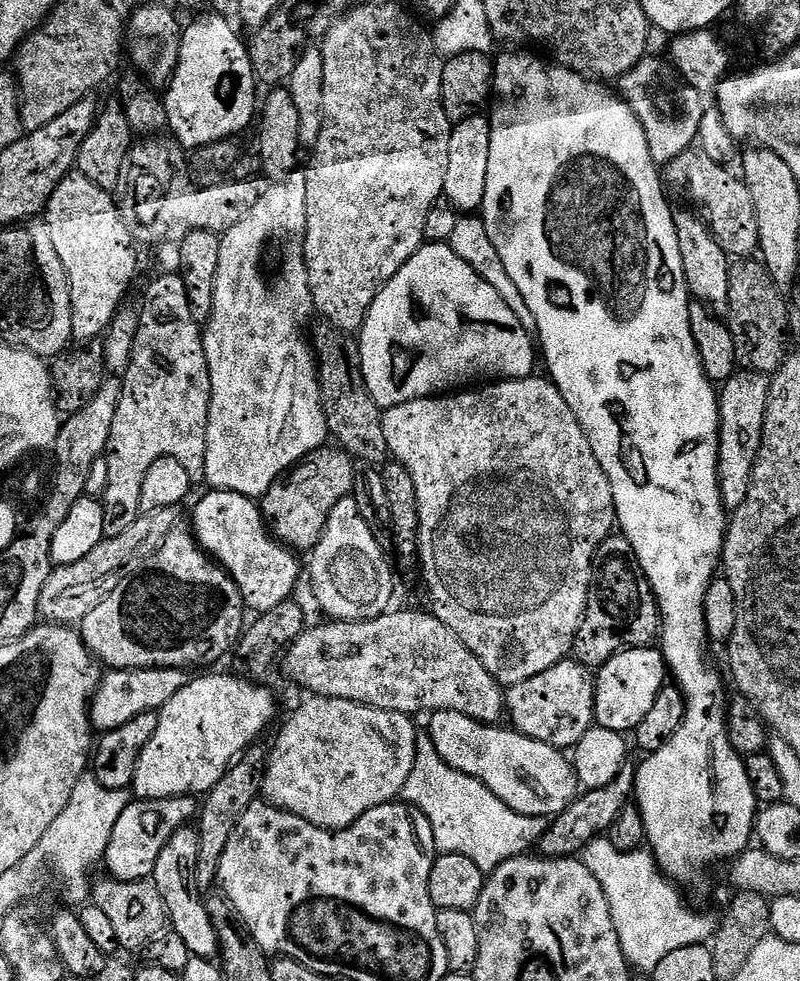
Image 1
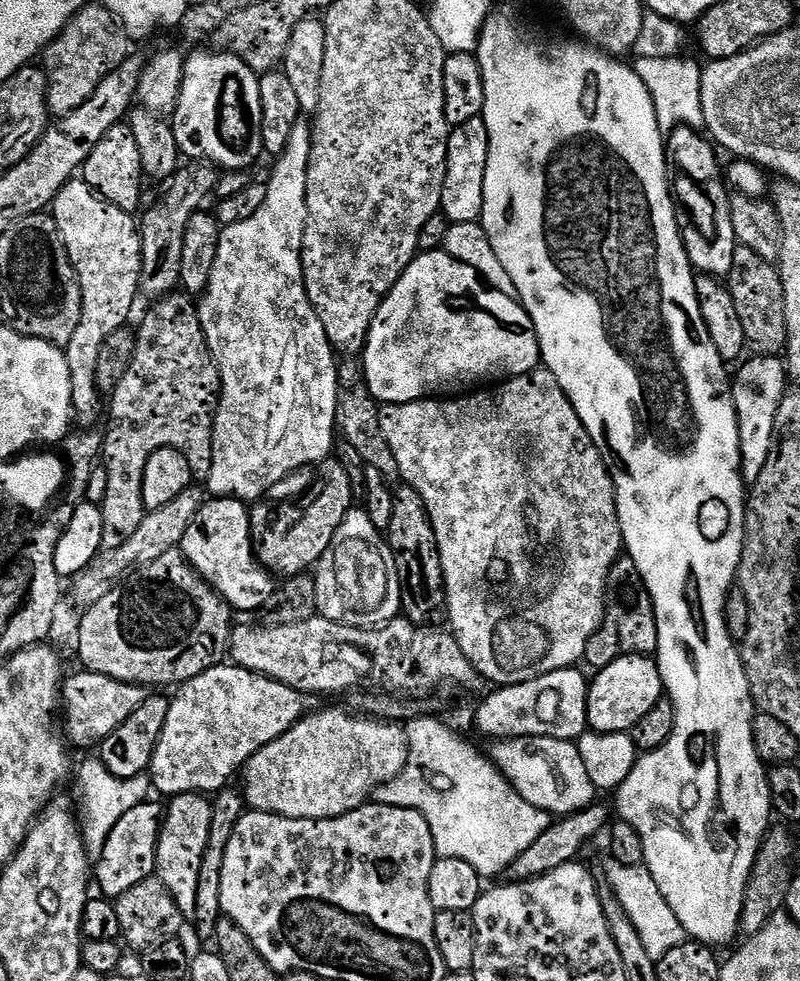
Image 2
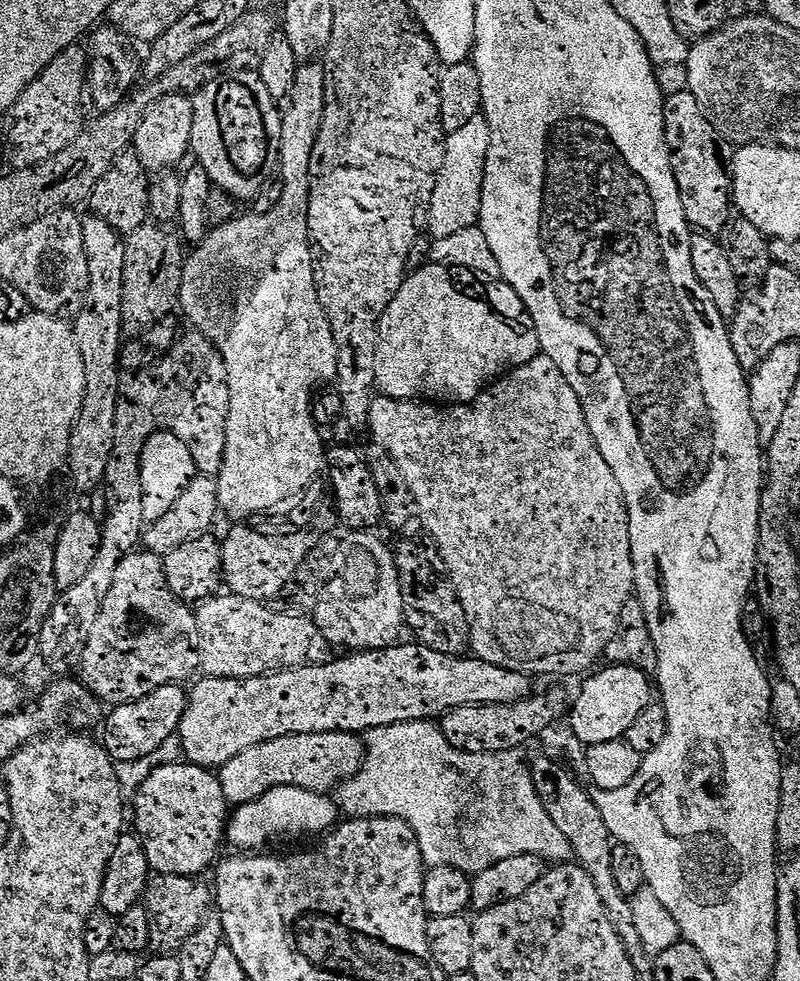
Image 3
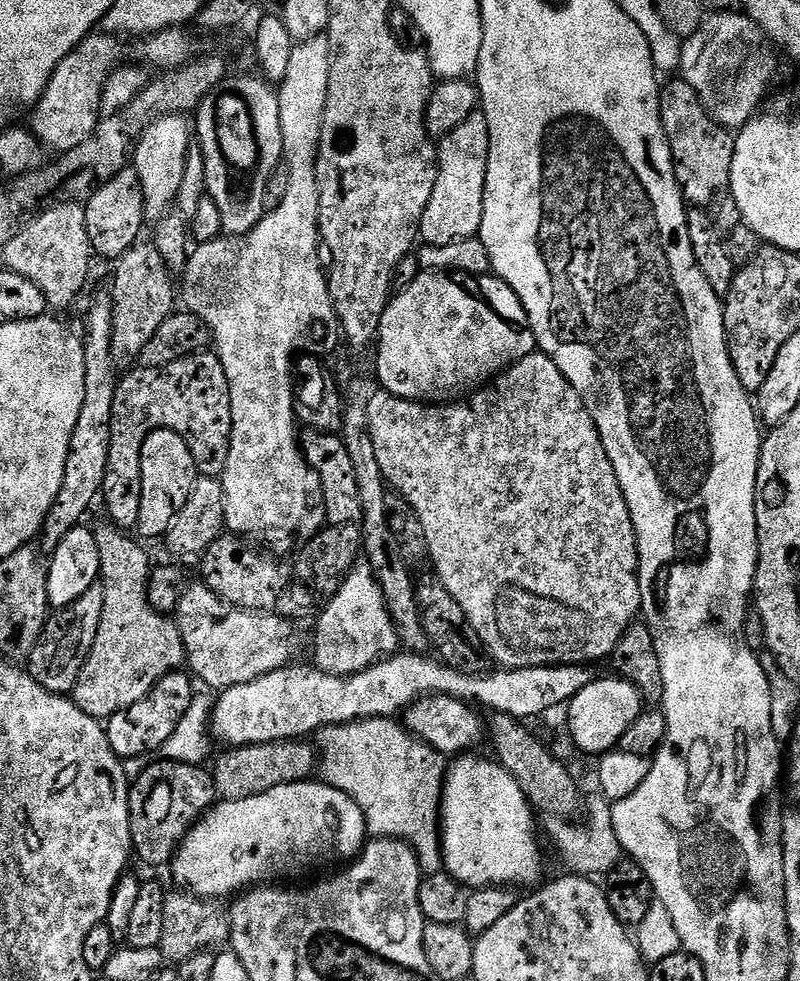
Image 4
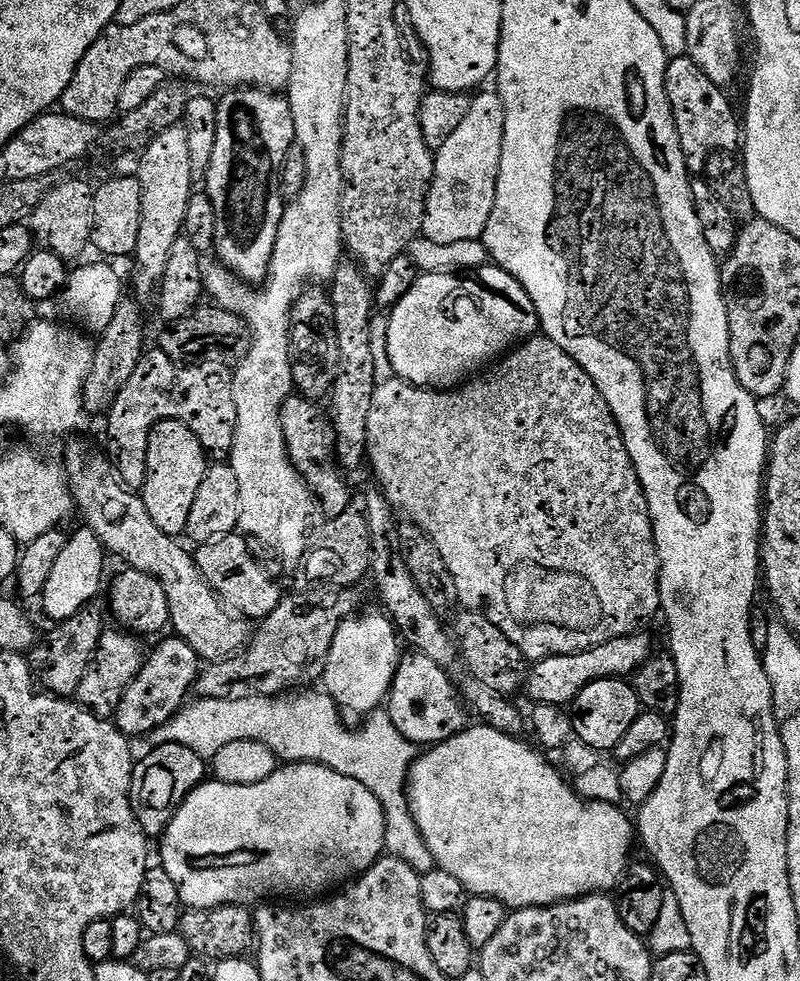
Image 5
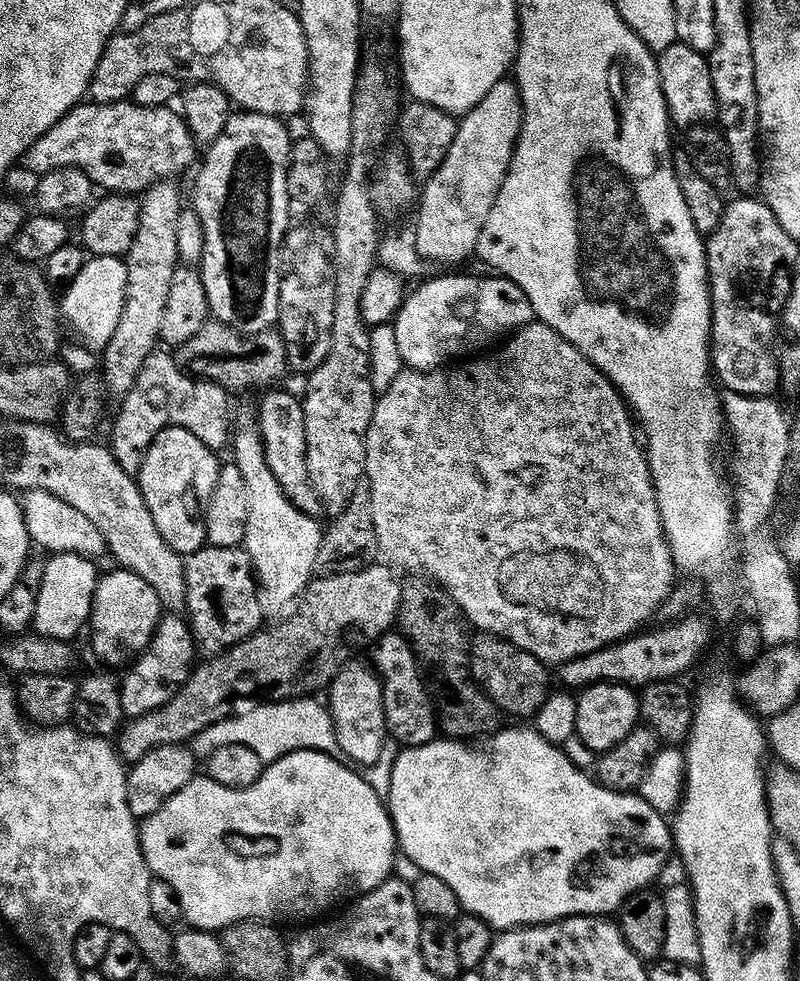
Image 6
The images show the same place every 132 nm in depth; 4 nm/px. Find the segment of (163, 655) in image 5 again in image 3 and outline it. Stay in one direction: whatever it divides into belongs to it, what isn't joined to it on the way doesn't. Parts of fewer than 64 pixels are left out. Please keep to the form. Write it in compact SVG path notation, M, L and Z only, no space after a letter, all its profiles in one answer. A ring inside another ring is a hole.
M178 684L158 686L158 690L142 698L131 700L128 704L115 705L111 709L112 714L109 718L107 715L102 724L102 729L104 728L102 743L108 755L117 765L123 766L161 751L165 747L164 743L179 733L187 705L188 692Z

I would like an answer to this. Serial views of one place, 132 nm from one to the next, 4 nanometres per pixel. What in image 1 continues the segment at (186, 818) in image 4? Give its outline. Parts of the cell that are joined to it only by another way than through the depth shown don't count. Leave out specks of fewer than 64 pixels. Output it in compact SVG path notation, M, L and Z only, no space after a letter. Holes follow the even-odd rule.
M195 827L179 828L170 838L170 842L166 842L162 854L158 854L158 862L151 879L166 902L171 931L176 932L178 938L182 938L182 942L186 942L193 956L200 956L203 960L212 960L220 951L220 943L214 926L210 922L210 914L206 914L202 889L196 881L199 845L200 833Z

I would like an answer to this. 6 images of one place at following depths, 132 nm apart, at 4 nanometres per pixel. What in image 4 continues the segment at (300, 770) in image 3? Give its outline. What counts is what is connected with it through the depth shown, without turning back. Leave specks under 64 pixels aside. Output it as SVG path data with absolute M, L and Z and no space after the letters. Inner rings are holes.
M299 739L279 740L276 744L246 744L243 748L229 747L224 750L220 757L215 757L216 768L211 769L212 781L216 784L217 797L225 800L241 800L250 798L254 794L262 794L274 786L293 784L296 780L307 780L317 771L318 752L308 742L301 742Z

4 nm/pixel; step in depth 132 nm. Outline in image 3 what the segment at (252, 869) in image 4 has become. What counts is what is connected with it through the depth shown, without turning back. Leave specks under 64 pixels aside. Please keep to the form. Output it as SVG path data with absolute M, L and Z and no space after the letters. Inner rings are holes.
M278 786L254 802L239 805L231 813L226 840L236 847L233 849L252 854L279 840L300 840L303 836L327 834L336 827L341 816L337 801L331 795L302 790L298 786Z

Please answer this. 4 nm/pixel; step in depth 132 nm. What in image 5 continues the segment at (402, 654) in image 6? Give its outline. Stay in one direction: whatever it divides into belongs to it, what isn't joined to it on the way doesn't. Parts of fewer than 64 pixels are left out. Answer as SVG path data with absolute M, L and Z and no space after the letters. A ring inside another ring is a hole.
M408 654L401 659L396 676L392 679L386 711L400 739L409 740L417 746L441 744L463 732L466 727L465 709L452 681L445 677L438 665L416 654Z

